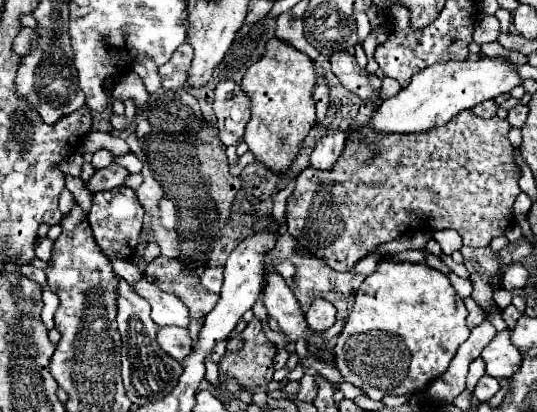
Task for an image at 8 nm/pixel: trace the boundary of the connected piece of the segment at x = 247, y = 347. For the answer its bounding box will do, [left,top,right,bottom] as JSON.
[218,317,276,389]

